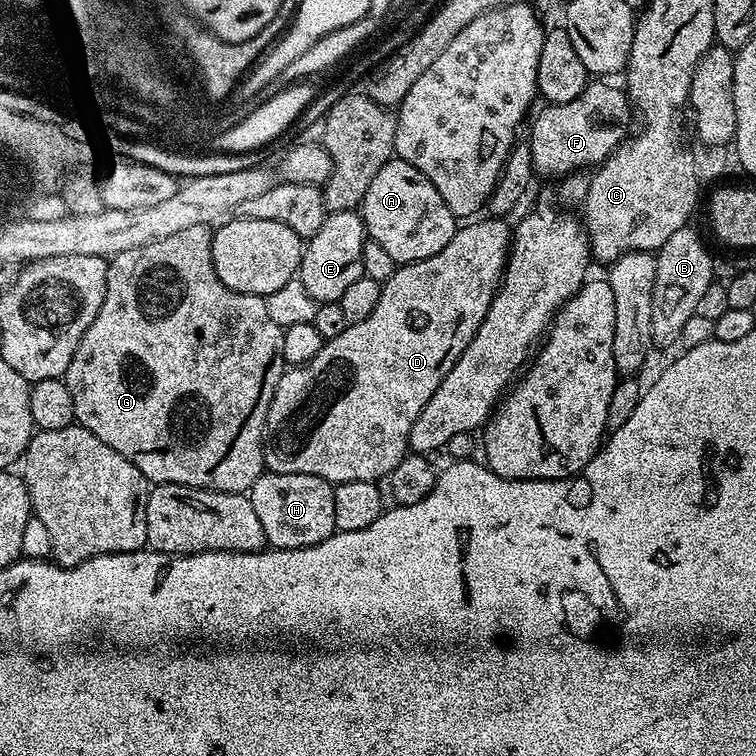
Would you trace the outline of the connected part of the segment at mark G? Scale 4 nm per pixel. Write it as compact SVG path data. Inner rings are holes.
M207 224L190 226L186 230L178 230L178 234L170 234L170 238L158 238L141 248L126 250L122 254L111 257L106 278L106 298L102 298L102 306L90 322L86 334L82 334L82 342L78 342L78 350L74 350L74 358L70 358L70 366L62 377L70 390L73 399L75 423L81 424L90 434L102 438L106 446L118 450L153 485L181 484L191 488L206 488L209 492L247 493L254 486L259 476L264 475L264 423L270 402L274 398L274 390L285 374L286 365L282 354L281 328L267 309L265 297L251 296L245 292L230 290L218 278L212 261L213 229Z

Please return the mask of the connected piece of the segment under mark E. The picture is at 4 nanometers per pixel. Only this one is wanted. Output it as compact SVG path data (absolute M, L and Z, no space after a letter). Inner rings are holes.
M356 210L328 212L317 232L307 237L304 257L300 260L298 281L316 304L339 302L347 287L353 282L358 282L358 278L364 275L362 250L365 239L364 218Z

